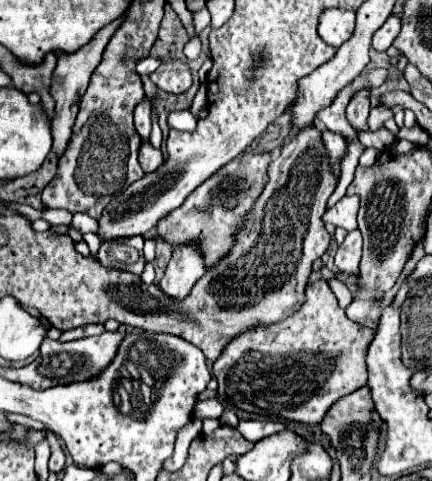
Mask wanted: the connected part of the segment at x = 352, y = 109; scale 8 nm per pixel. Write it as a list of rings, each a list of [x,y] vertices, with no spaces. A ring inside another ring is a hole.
[[[359,91],[353,95],[347,107],[347,121],[357,131],[367,131],[367,117],[369,117],[369,91]]]

